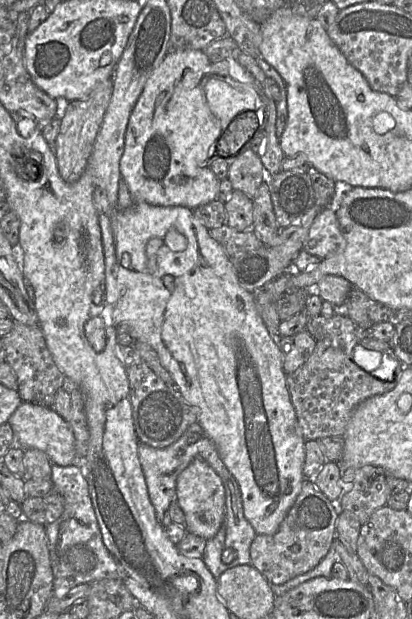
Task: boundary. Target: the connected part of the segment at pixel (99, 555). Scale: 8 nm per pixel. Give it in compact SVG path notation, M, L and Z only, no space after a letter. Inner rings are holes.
M78 461L69 466L52 464L51 468L54 491L65 501L63 514L56 521L45 525L54 576L53 595L63 595L78 585L106 578L123 581L121 567L103 543L88 481L83 476Z

